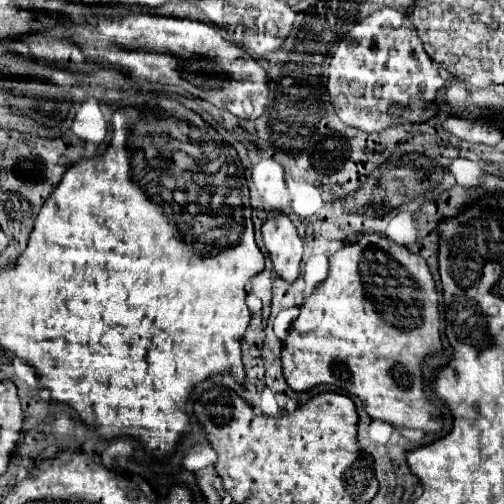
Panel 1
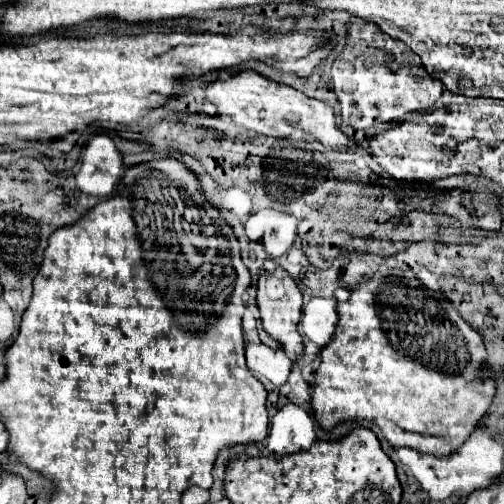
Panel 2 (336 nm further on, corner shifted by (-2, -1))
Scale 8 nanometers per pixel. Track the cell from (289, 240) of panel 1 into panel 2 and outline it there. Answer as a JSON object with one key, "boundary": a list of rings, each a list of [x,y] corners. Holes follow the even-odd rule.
{"boundary":[[[276,269],[272,273],[264,273],[260,275],[258,281],[258,307],[260,307],[260,317],[262,317],[262,327],[264,331],[280,343],[280,347],[286,351],[288,359],[298,361],[304,353],[304,343],[302,337],[298,333],[298,321],[300,321],[300,307],[302,307],[302,293],[296,285],[296,281],[284,271],[284,269]]]}

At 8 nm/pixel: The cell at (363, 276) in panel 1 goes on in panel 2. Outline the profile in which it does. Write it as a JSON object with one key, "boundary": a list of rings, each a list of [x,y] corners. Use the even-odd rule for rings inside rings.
{"boundary":[[[390,275],[368,277],[360,289],[350,291],[348,301],[338,301],[338,315],[340,323],[332,341],[320,353],[316,383],[312,385],[312,409],[320,427],[332,431],[344,421],[374,421],[384,417],[410,433],[450,437],[452,451],[456,451],[464,443],[464,435],[472,433],[488,413],[494,397],[494,391],[484,391],[482,385],[476,385],[484,379],[482,365],[488,359],[482,335],[436,291],[412,287]]]}

